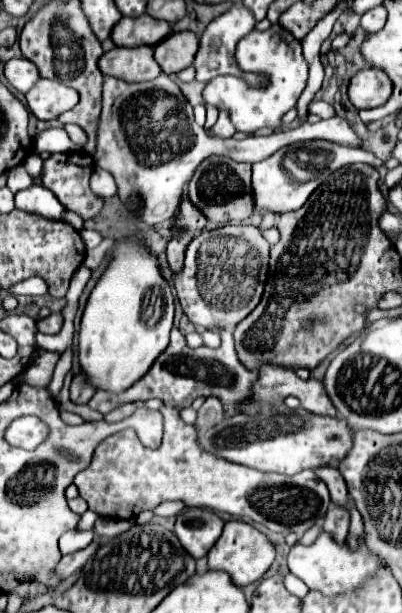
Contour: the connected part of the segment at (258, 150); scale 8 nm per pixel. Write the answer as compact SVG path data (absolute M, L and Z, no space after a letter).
M166 73L146 83L126 83L114 77L104 77L104 101L102 101L102 117L98 125L98 151L94 161L98 167L108 169L118 183L118 197L122 203L130 203L132 195L138 195L140 207L132 213L138 221L146 225L156 225L174 215L182 187L190 181L200 161L208 155L222 153L234 161L264 161L278 149L300 143L300 141L332 141L346 147L360 147L362 139L350 129L348 121L342 117L332 117L326 121L318 121L310 127L310 123L302 123L294 129L278 131L268 137L248 137L248 139L220 139L208 137L202 127L196 125L192 105L182 95L174 79Z

